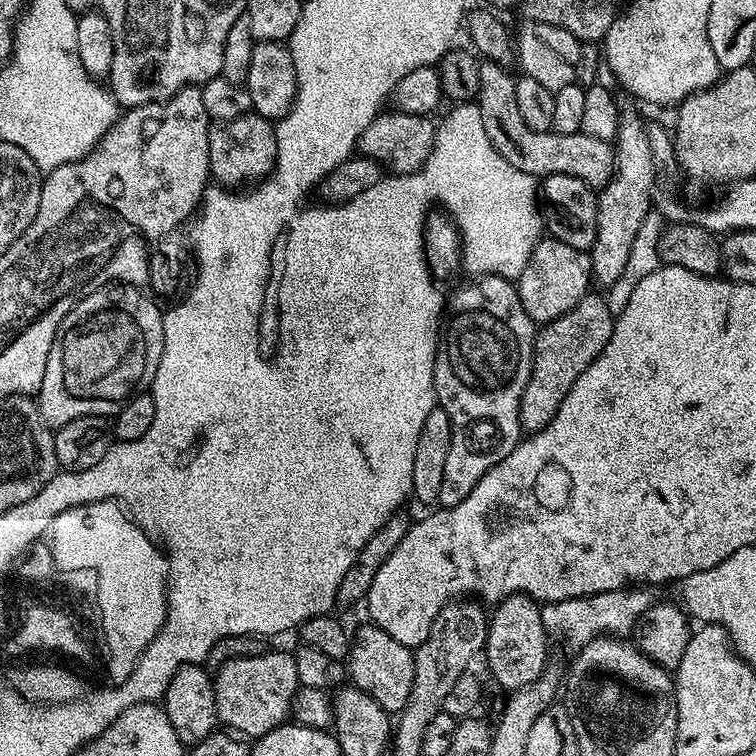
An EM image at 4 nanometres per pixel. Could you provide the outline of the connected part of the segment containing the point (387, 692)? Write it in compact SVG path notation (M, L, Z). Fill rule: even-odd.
M371 622L361 623L357 632L350 636L350 647L346 657L348 672L352 675L351 683L360 688L378 706L382 706L390 714L399 714L412 697L414 686L414 652L413 649L402 646L402 642L390 638L386 630L382 630Z

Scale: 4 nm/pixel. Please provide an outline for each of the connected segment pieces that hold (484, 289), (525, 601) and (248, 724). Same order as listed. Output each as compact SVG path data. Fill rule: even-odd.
M482 276L475 282L449 295L446 311L442 317L440 339L436 341L434 362L434 386L438 407L446 410L452 423L450 454L442 474L442 487L438 489L438 504L441 508L458 506L466 494L478 486L482 474L495 464L502 462L510 450L514 450L522 439L520 426L520 403L522 390L532 369L532 348L536 345L537 325L532 323L526 306L518 294L515 283L500 276Z
M523 594L502 600L491 609L488 637L484 643L482 656L483 659L488 659L488 668L492 671L492 676L496 679L498 687L505 688L505 693L511 694L518 691L522 686L530 686L530 682L537 680L546 670L547 664L544 663L548 660L550 637L544 631L540 610L541 605L537 601L530 600Z
M268 650L264 655L235 657L217 667L212 681L216 714L225 729L244 738L259 738L270 734L289 719L292 700L300 689L295 655Z

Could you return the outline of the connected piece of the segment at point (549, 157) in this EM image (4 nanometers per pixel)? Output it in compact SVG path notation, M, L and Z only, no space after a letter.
M484 60L480 65L480 94L474 103L482 114L482 126L486 126L486 134L490 142L510 166L518 166L526 174L537 178L553 176L554 174L574 174L574 178L582 178L582 182L589 184L593 190L599 190L612 179L616 153L613 145L602 138L590 138L585 132L579 131L574 134L558 134L557 132L539 132L530 130L526 126L526 118L522 118L522 110L518 110L518 98L514 95L516 80L513 73L492 60Z

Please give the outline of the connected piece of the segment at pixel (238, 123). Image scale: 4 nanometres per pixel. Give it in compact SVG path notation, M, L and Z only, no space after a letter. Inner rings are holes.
M250 111L238 118L213 123L209 130L211 179L220 186L252 186L276 167L276 130L273 121Z

